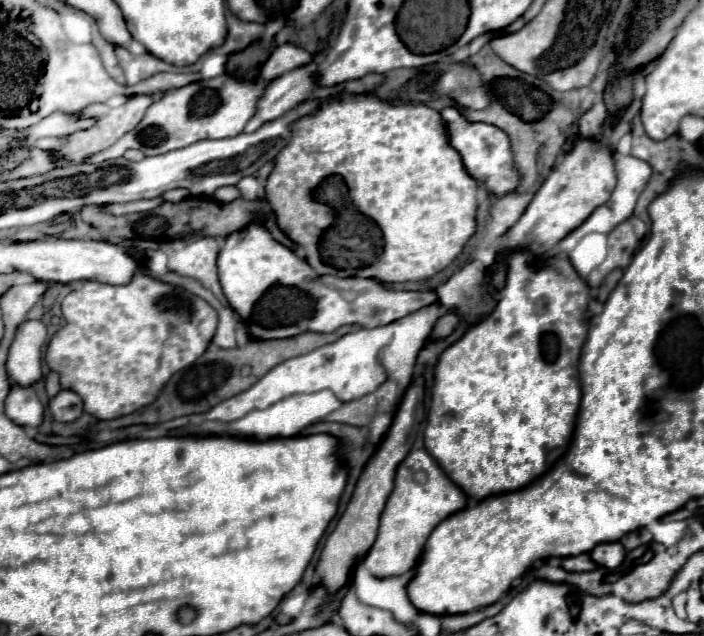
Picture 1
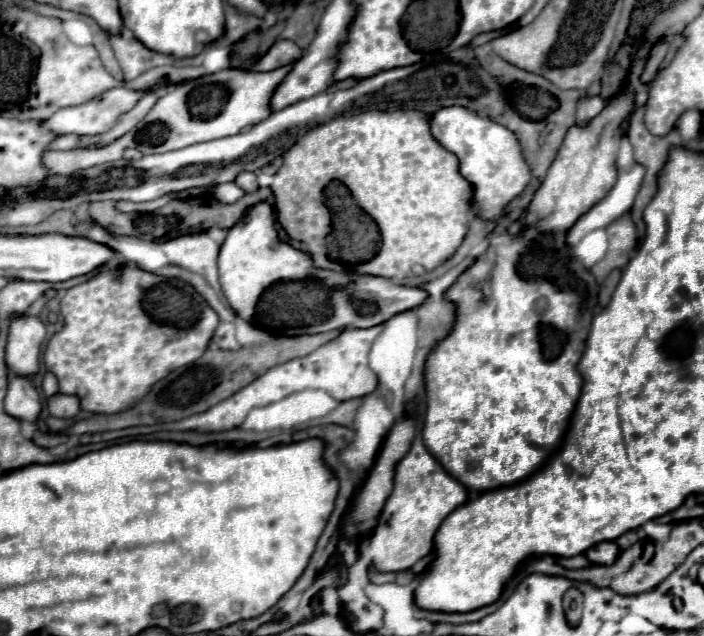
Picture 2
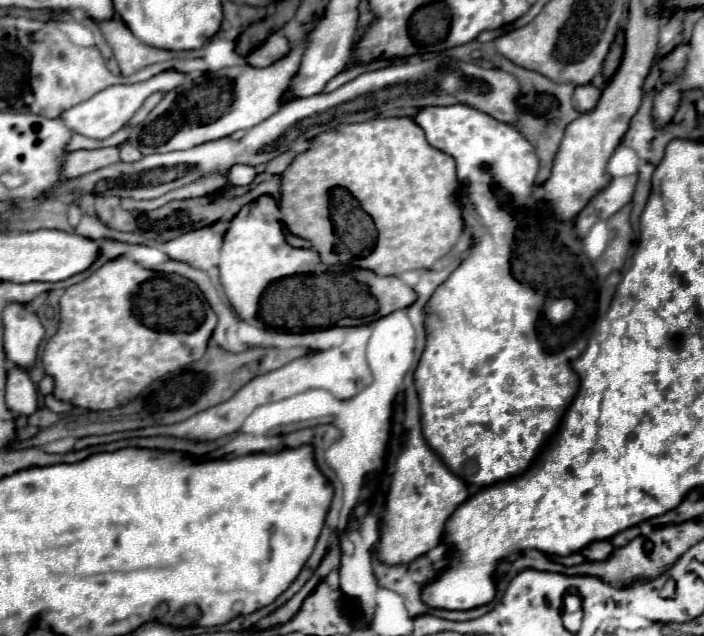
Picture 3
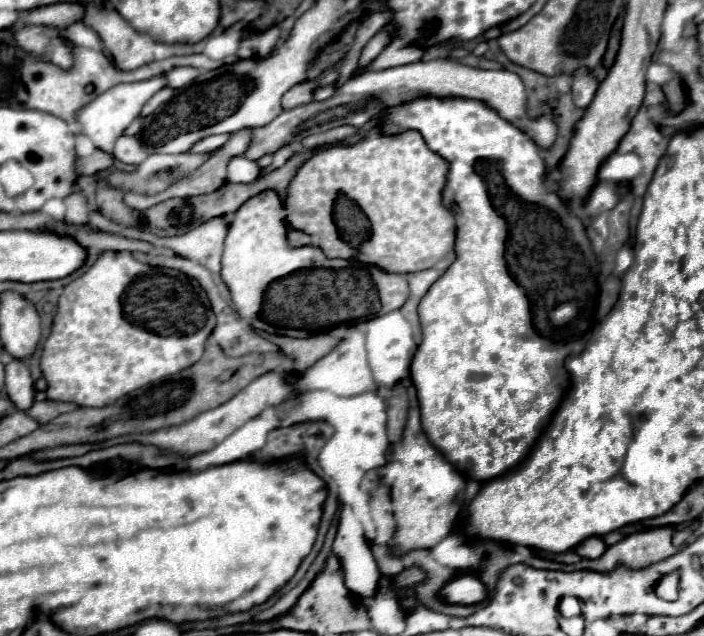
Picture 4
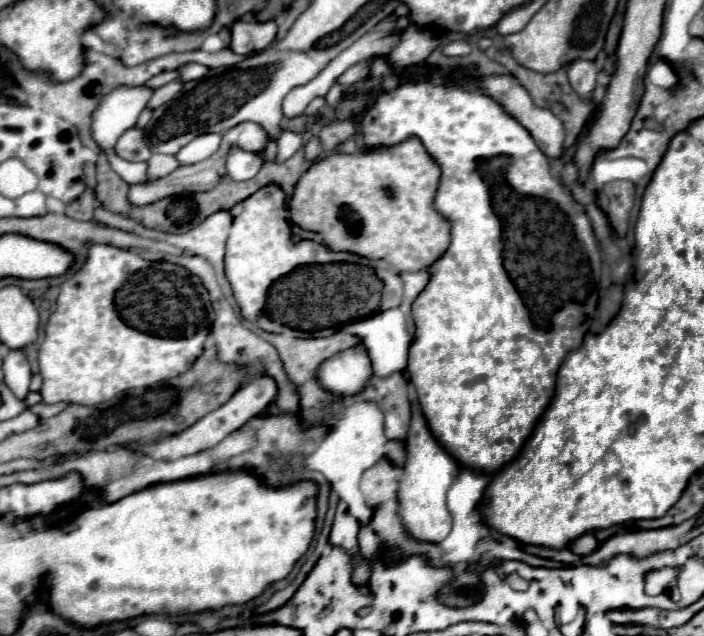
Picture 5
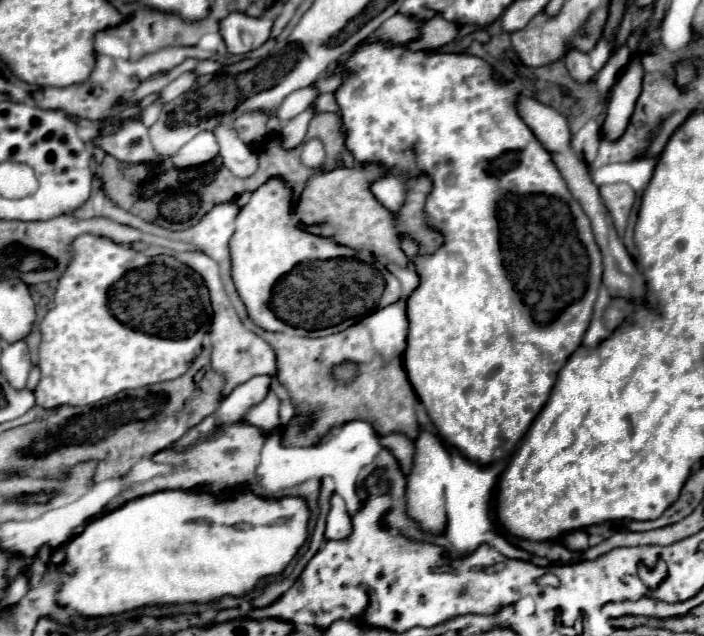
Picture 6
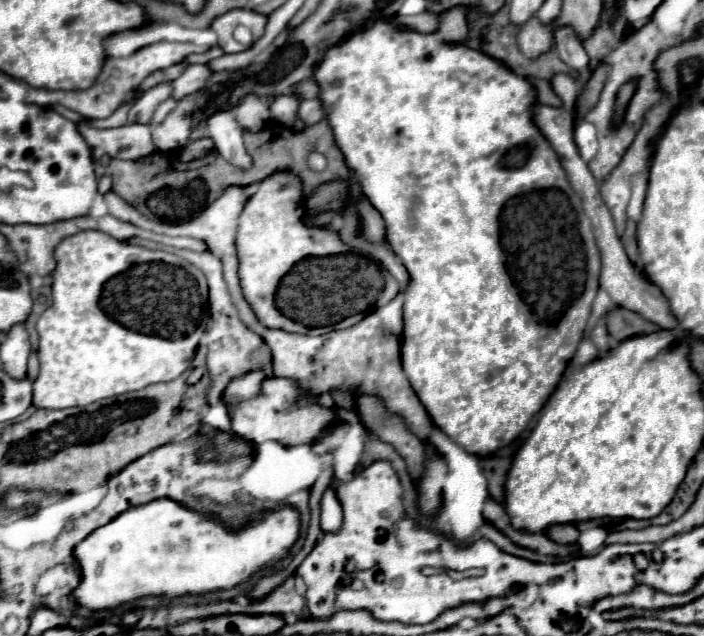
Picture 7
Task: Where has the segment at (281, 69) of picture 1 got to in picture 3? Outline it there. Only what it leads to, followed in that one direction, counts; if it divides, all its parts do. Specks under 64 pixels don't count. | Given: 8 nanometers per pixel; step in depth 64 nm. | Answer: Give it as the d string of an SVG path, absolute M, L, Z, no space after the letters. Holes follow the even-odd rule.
M276 32L276 34L272 34L260 48L256 48L248 58L246 58L246 62L250 64L250 66L254 66L254 68L266 68L266 66L270 66L270 64L274 64L276 60L280 60L280 58L284 58L288 52L290 52L290 42L280 34L280 32Z

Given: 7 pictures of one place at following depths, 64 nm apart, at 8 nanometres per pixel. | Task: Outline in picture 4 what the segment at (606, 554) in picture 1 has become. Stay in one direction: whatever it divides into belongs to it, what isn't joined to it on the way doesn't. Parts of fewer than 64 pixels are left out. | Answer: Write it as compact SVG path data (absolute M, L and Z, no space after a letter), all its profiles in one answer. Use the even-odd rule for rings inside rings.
M588 538L584 540L574 552L580 554L582 558L600 558L608 546L604 544L602 538Z

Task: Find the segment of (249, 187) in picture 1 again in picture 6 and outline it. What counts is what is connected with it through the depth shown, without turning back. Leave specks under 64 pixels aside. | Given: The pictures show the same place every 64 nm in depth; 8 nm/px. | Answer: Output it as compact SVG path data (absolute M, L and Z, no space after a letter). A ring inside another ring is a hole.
M218 126L214 134L220 144L220 156L224 160L224 166L238 178L252 176L258 168L258 154L238 138L232 126Z

